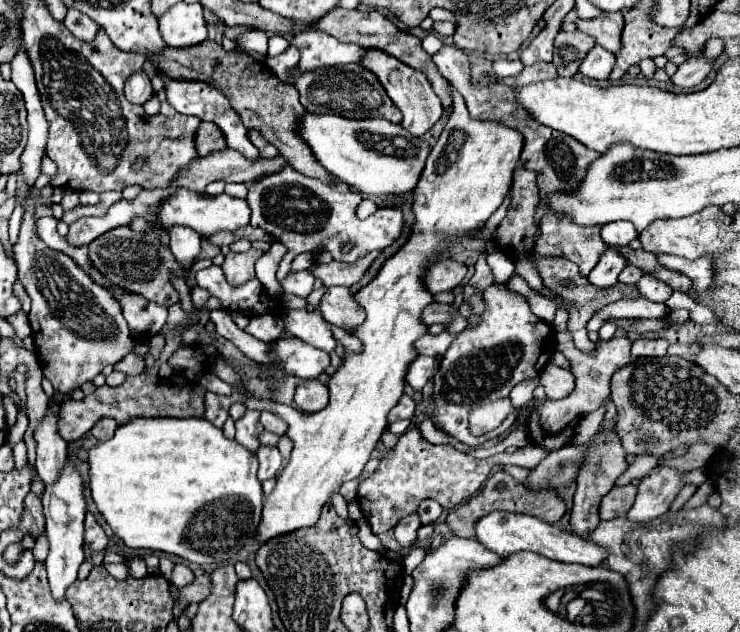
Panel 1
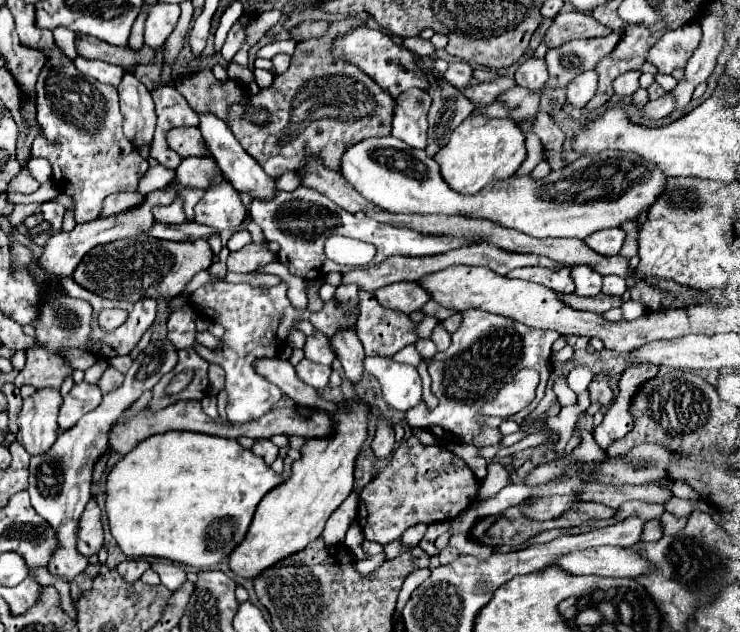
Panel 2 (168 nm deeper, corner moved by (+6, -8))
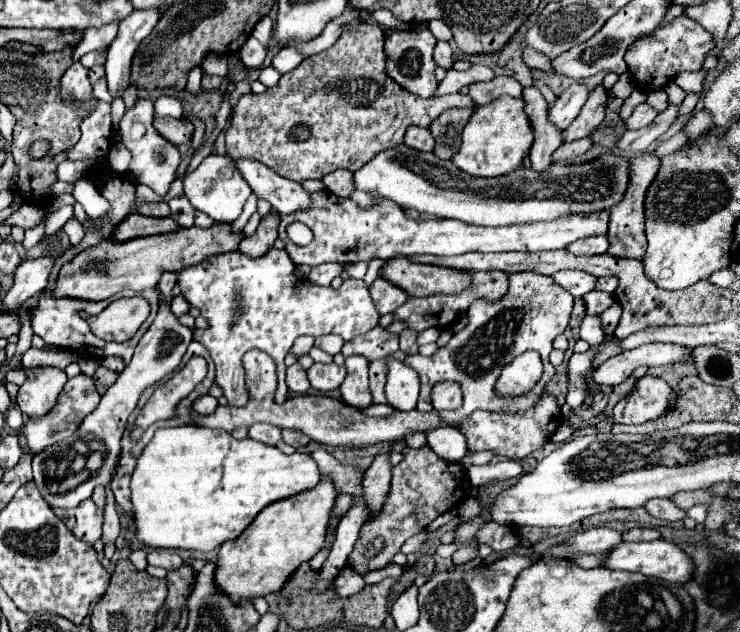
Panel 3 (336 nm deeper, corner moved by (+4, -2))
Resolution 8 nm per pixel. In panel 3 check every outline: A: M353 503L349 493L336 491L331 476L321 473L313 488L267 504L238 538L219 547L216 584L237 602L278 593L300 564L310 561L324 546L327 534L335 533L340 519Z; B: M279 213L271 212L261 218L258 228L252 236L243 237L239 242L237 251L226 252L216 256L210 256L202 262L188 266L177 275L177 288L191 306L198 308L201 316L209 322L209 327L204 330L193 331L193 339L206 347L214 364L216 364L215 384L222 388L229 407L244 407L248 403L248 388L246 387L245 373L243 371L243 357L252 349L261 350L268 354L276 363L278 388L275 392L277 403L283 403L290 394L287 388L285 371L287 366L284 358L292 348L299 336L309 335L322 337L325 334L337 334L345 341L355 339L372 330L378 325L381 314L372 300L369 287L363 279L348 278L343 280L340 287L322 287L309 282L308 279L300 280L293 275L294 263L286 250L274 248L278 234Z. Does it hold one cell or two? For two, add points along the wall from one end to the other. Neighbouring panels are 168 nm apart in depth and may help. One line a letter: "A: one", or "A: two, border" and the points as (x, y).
A: two, border (339, 493), (335, 498), (328, 520), (328, 533)
B: two, border (272, 248), (259, 257), (249, 257), (237, 252)

